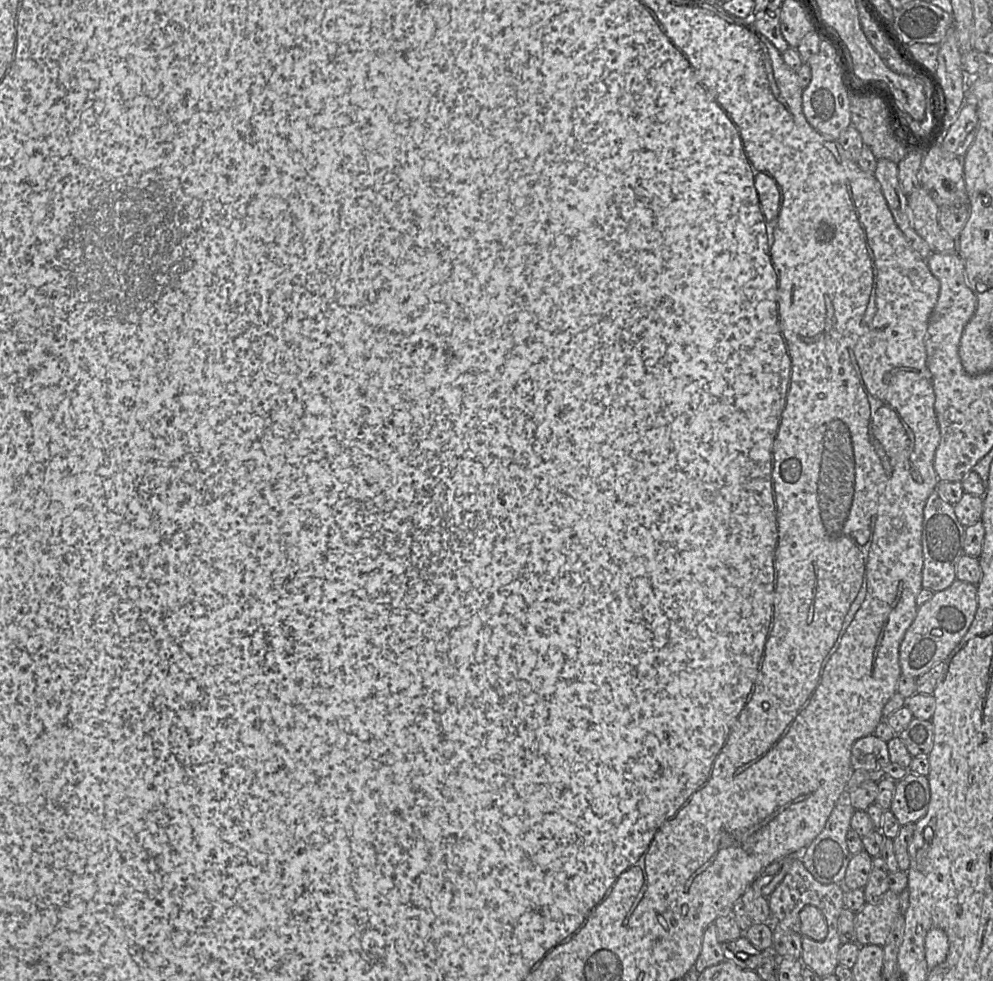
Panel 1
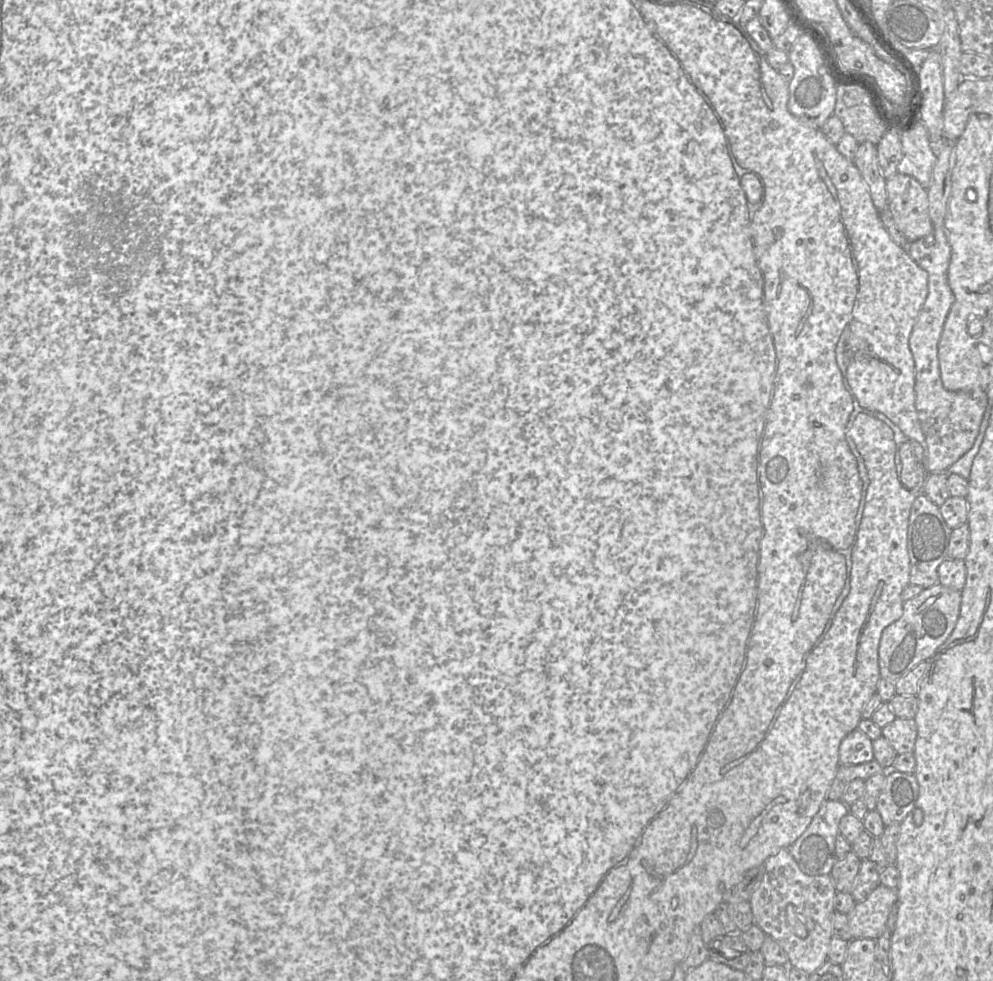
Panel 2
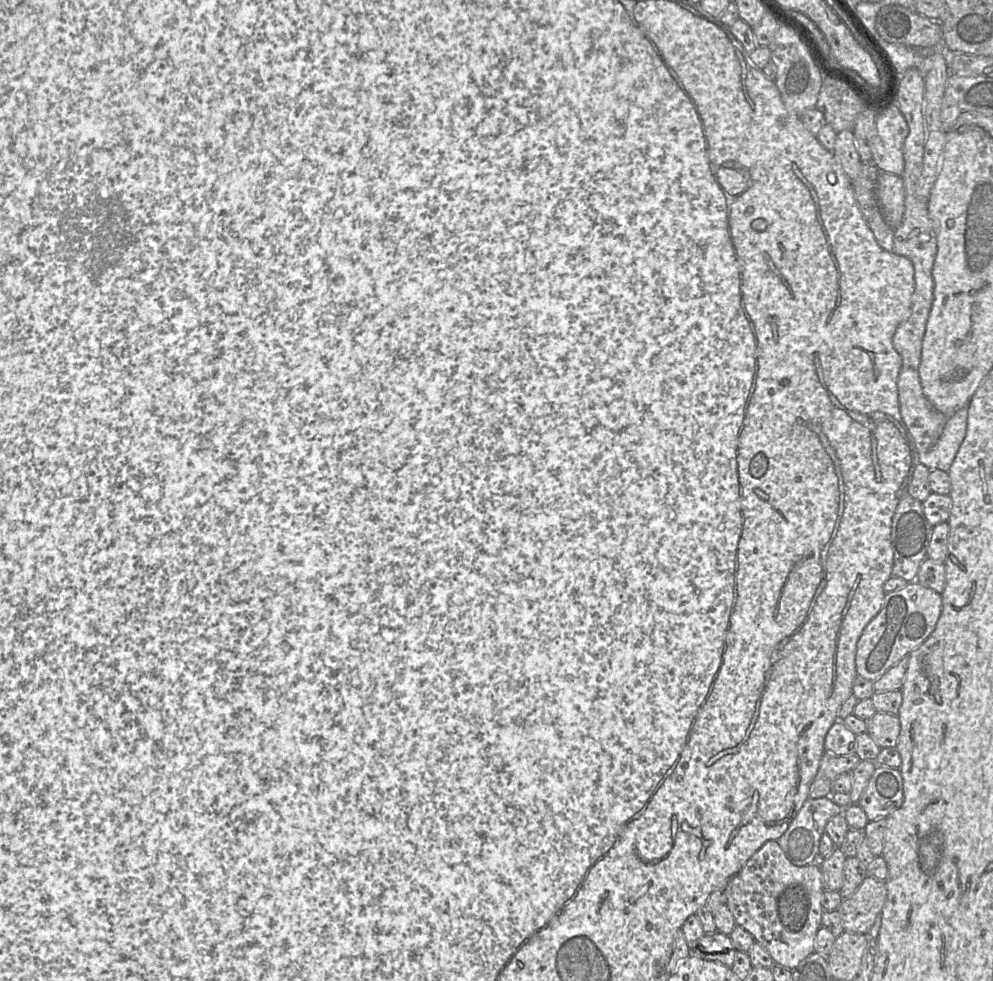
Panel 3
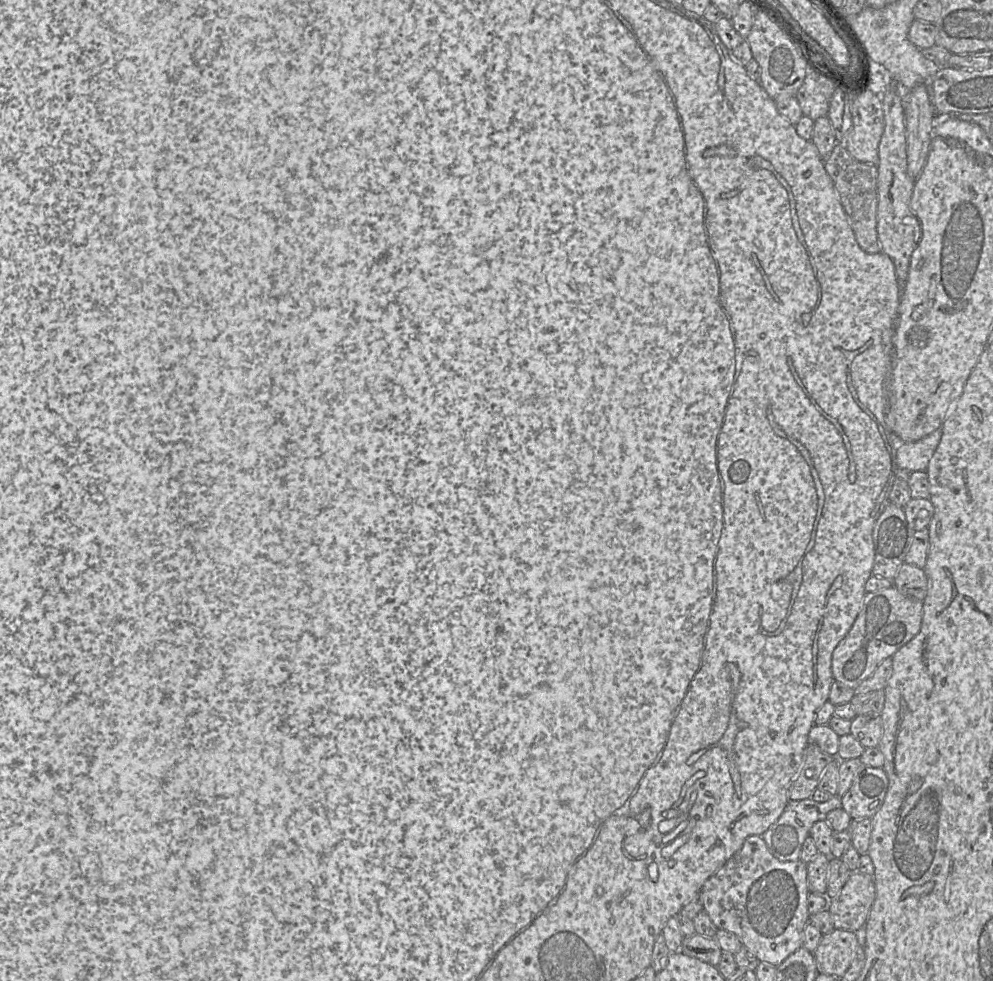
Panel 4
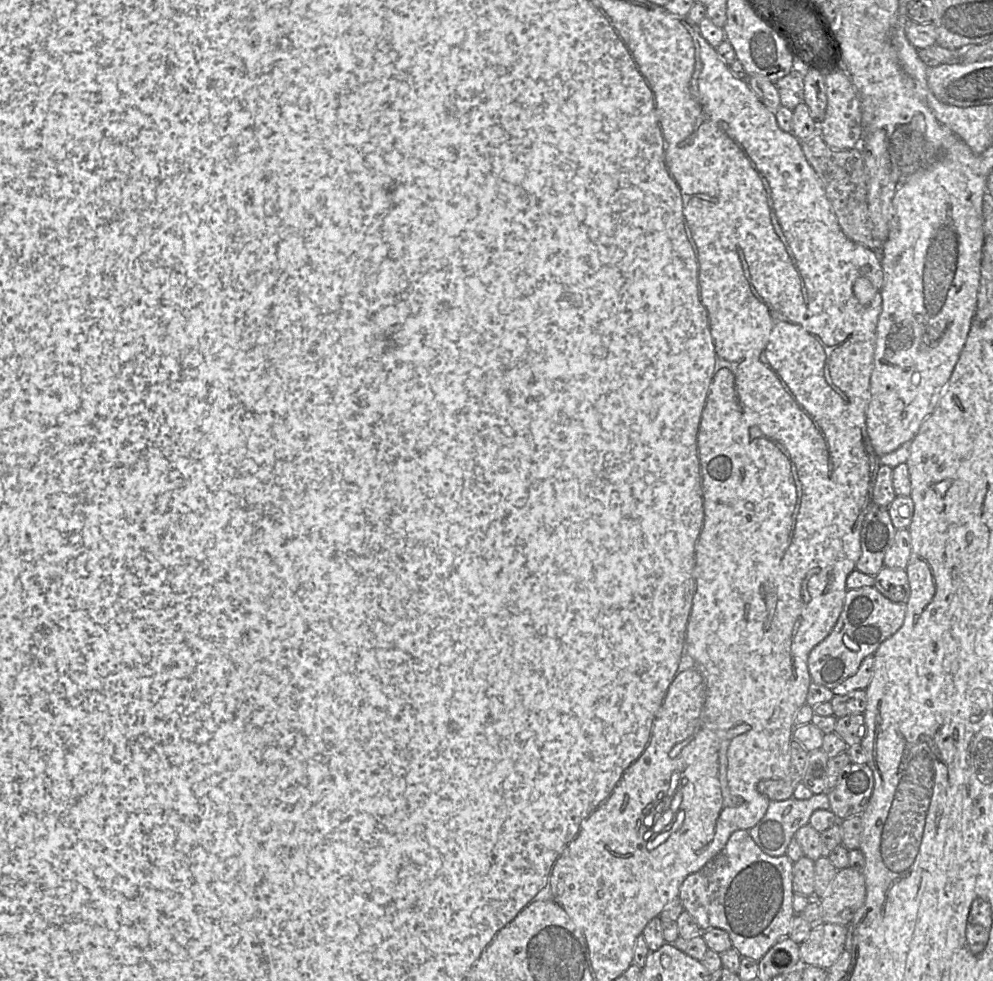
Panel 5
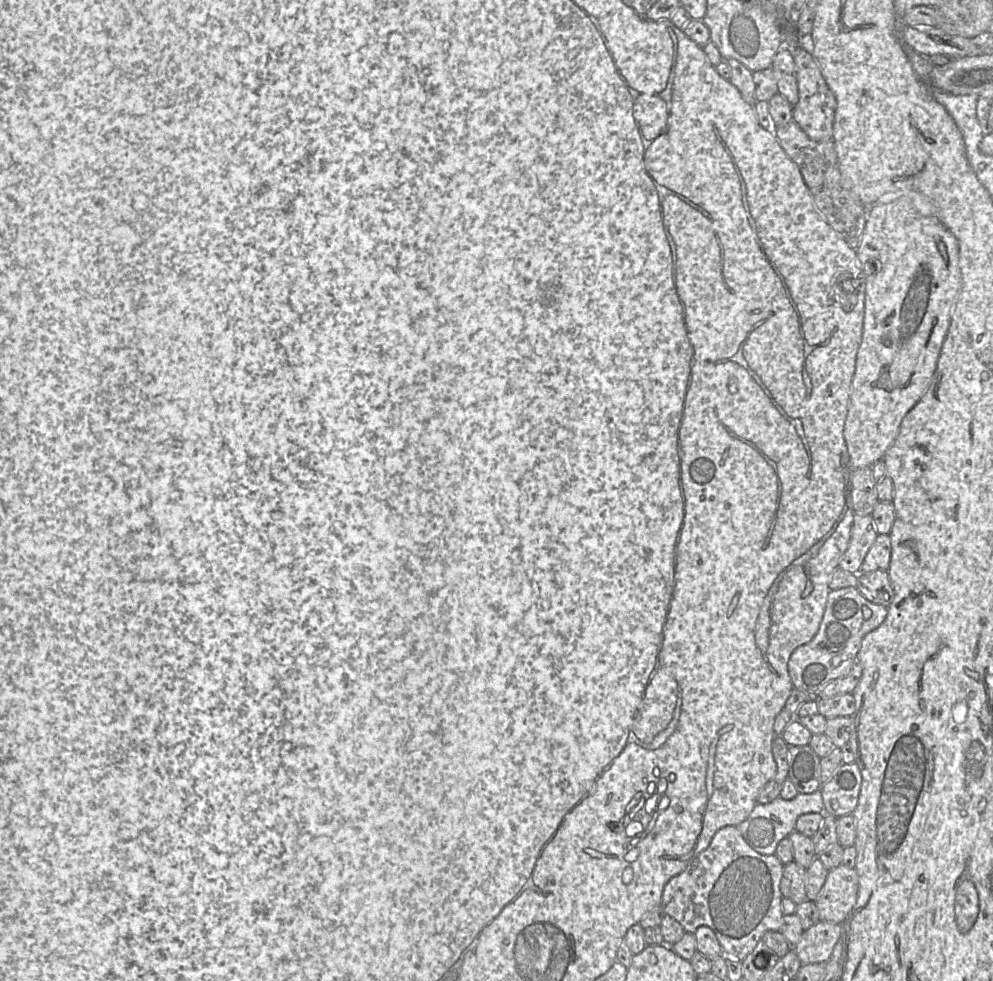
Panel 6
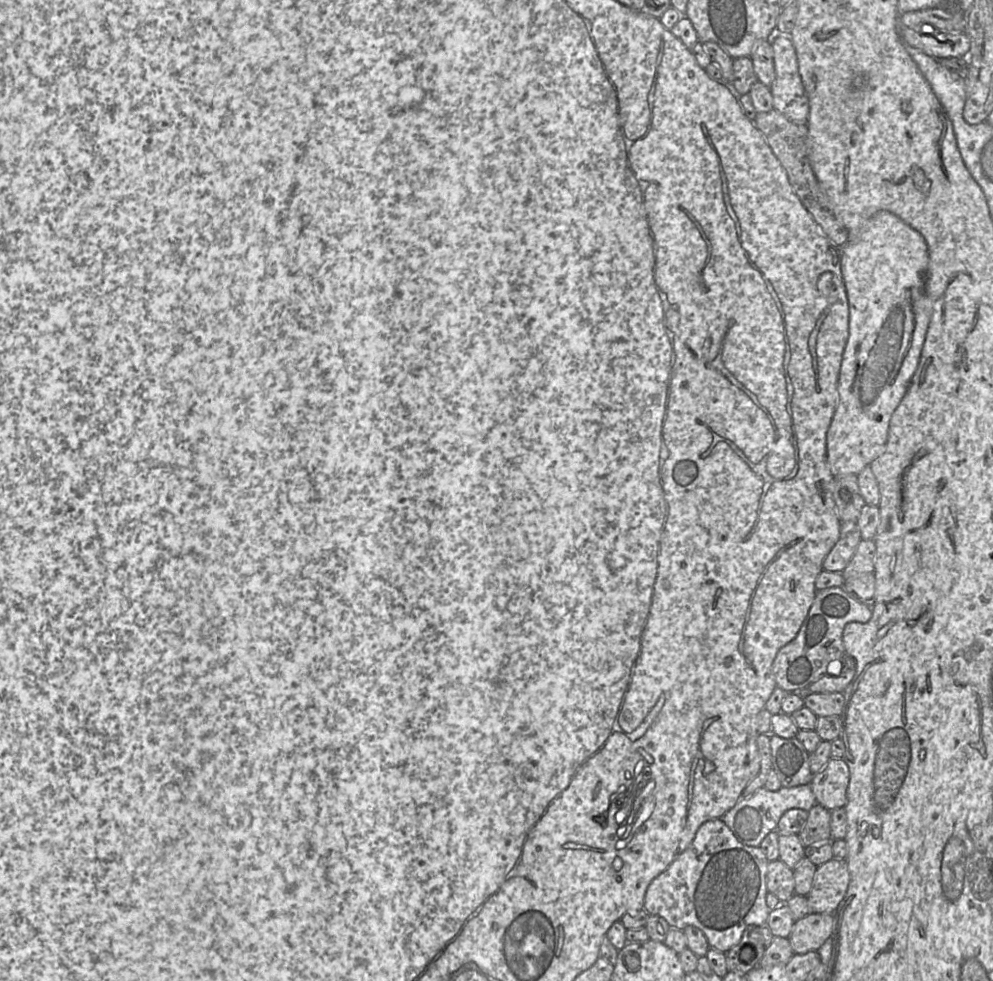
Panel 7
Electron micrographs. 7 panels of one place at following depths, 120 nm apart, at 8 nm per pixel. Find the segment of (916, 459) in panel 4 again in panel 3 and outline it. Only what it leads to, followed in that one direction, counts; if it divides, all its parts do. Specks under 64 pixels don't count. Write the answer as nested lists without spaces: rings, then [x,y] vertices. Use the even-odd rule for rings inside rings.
[[[960,409],[948,417],[943,432],[935,445],[924,454],[917,453],[918,463],[930,470],[948,472],[965,437],[968,414]]]

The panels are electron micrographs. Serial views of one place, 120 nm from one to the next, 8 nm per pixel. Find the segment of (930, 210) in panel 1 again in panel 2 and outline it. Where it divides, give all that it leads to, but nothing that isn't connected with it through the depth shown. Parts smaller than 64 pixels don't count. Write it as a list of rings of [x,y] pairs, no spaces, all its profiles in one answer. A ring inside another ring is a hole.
[[[895,174],[886,179],[887,206],[900,233],[913,242],[933,234],[927,189],[914,178]]]

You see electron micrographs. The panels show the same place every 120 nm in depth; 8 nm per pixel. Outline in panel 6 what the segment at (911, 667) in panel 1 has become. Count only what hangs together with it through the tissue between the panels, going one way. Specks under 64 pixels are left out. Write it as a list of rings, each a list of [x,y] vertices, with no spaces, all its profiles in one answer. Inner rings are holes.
[[[857,587],[831,590],[818,632],[813,639],[796,648],[788,661],[788,672],[794,688],[818,693],[830,681],[847,675],[857,657],[863,638],[886,619],[888,608],[875,604]]]

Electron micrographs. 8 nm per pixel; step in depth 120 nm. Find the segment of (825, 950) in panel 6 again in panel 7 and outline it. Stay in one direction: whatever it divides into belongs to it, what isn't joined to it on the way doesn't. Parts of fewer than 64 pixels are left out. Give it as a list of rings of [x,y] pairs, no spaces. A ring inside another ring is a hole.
[[[811,912],[794,922],[789,936],[791,948],[794,954],[817,952],[827,940],[833,940],[834,932],[834,915]]]

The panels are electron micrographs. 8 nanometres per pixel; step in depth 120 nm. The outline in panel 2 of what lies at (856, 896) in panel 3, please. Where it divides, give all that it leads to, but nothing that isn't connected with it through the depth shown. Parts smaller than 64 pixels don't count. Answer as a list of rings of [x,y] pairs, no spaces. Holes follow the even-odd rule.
[[[882,884],[847,914],[853,939],[877,940],[886,930],[892,908],[896,905],[896,890]]]

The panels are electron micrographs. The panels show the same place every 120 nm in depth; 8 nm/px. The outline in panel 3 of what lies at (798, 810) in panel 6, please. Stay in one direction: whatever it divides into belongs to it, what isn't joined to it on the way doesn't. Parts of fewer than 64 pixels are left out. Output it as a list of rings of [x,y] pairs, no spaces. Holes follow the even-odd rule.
[[[827,797],[818,799],[808,798],[791,821],[787,830],[777,839],[777,843],[788,860],[795,866],[820,866],[824,858],[820,855],[819,848],[826,824],[832,817],[843,813],[844,810]]]

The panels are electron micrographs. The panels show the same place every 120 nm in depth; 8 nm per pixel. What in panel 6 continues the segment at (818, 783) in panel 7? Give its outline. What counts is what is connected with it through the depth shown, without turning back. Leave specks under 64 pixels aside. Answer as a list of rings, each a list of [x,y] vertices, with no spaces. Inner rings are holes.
[[[842,763],[820,791],[825,812],[836,818],[853,813],[858,804],[862,775],[856,763]]]

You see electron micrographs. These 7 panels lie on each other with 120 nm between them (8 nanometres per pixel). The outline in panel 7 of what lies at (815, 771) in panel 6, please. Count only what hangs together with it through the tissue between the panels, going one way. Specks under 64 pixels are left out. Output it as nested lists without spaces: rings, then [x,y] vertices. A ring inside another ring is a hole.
[[[770,736],[772,770],[783,787],[810,785],[813,778],[809,764],[809,753],[797,738]]]

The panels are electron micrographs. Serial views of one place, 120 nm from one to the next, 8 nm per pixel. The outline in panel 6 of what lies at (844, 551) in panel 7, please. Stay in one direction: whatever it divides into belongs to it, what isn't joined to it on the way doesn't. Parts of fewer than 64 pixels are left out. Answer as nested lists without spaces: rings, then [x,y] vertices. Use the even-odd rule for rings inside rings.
[[[855,514],[849,546],[840,560],[839,569],[864,574],[860,572],[862,563],[878,535],[871,514]]]

